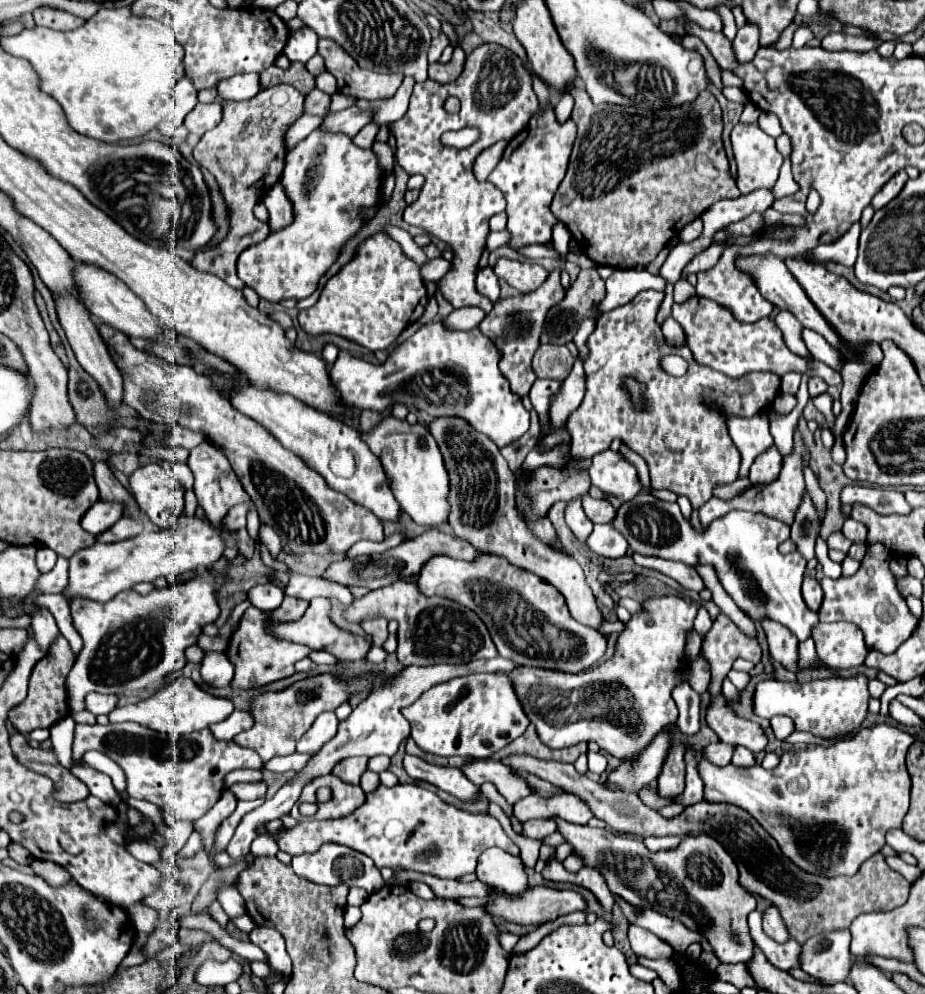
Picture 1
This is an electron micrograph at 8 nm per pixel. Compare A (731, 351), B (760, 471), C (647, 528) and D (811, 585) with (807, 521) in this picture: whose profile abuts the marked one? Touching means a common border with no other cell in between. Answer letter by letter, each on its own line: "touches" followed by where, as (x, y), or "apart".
A: apart
B: apart
C: touches (801, 555)
D: apart

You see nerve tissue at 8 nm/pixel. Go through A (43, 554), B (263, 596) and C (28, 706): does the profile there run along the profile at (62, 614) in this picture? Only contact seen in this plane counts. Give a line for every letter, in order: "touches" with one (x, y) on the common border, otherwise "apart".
A: apart
B: apart
C: touches (72, 650)

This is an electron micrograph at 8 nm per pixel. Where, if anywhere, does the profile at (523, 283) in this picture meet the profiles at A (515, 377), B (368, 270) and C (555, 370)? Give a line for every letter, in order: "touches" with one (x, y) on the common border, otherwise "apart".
A: touches (546, 279)
B: apart
C: apart

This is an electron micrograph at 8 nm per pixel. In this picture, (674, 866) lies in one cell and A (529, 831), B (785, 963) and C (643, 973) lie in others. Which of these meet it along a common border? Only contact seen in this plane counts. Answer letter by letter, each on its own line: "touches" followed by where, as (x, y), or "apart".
A: touches (556, 824)
B: touches (748, 927)
C: apart

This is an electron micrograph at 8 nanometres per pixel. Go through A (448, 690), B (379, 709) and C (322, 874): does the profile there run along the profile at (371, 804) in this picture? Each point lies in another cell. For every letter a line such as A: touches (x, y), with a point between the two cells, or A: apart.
A: apart
B: touches (257, 828)
C: touches (347, 847)

